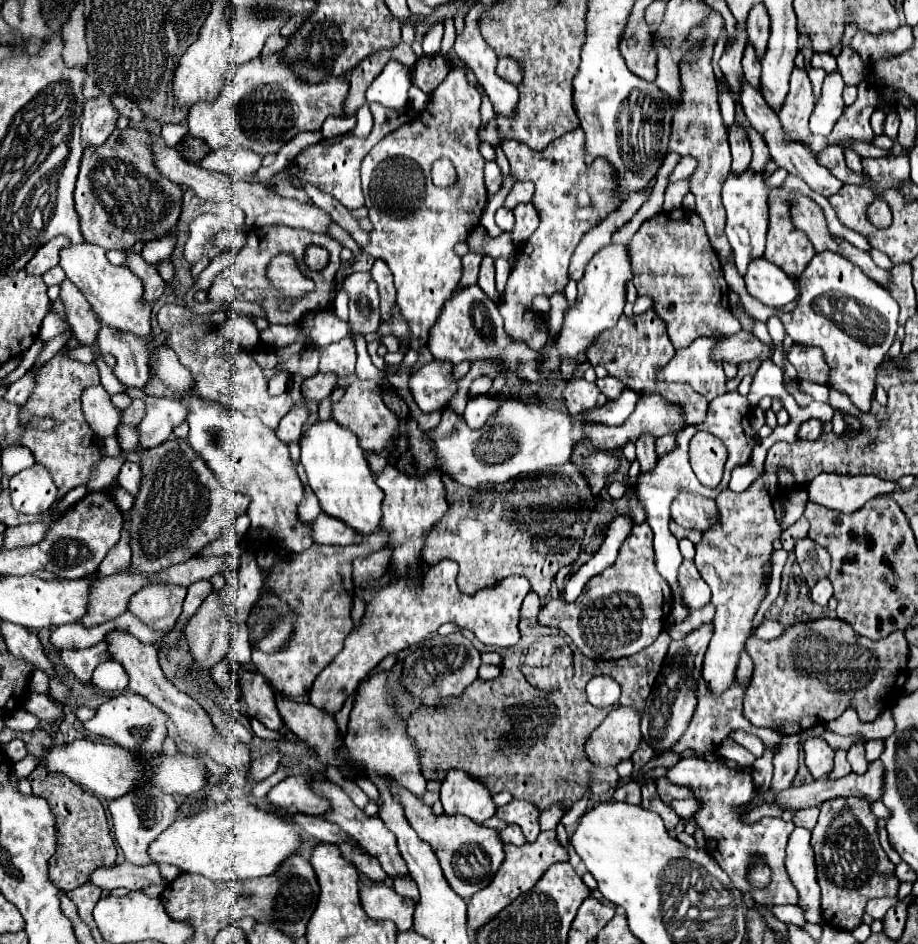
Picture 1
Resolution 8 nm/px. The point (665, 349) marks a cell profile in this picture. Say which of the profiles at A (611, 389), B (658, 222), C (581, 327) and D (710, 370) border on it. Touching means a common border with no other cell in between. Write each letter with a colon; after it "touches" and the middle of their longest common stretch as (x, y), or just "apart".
A: touches (618, 380)
B: touches (666, 328)
C: touches (601, 331)
D: touches (663, 367)

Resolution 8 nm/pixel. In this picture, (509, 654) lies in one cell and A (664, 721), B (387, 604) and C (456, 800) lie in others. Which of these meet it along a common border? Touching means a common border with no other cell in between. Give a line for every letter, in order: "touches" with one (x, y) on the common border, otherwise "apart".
A: touches (656, 676)
B: touches (518, 623)
C: touches (471, 774)

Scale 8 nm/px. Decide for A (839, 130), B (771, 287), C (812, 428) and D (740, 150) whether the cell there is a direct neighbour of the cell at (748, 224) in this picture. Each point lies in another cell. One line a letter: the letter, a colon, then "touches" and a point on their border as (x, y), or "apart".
A: apart
B: touches (749, 264)
C: apart
D: touches (740, 174)

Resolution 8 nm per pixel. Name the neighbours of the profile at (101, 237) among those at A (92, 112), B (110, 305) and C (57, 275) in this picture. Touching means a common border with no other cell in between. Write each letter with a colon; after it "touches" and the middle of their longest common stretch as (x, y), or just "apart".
A: touches (101, 144)
B: touches (96, 244)
C: apart

